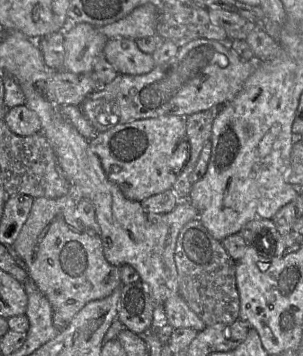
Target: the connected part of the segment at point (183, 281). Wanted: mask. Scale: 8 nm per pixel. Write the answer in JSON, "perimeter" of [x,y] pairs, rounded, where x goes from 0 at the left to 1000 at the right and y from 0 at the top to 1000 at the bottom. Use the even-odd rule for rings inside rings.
{"perimeter":[[[653,615],[614,626],[591,652],[574,730],[591,826],[680,919],[762,910],[789,899],[792,840],[779,801],[779,736],[756,719],[733,677],[710,671]]]}

